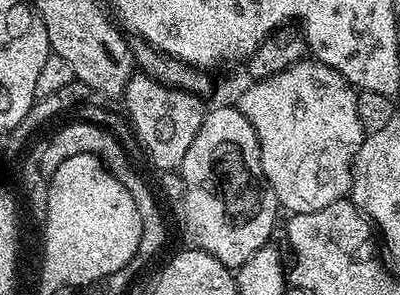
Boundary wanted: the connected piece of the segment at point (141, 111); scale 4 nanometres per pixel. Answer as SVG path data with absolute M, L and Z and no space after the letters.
M142 71L132 73L121 104L127 108L127 117L157 170L175 171L182 166L185 151L189 151L193 139L197 139L197 131L201 131L205 116L203 101L202 96L187 93L184 89L171 89Z

